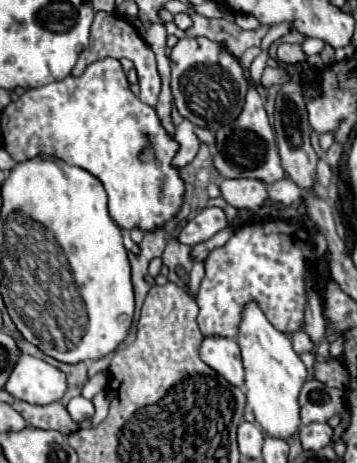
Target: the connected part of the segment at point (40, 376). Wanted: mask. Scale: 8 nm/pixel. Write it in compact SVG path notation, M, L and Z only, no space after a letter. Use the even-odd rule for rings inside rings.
M23 354L13 368L5 390L17 400L45 406L65 396L67 376L59 368Z

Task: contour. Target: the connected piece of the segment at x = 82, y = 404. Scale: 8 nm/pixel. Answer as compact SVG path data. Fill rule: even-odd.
M75 396L69 400L67 404L67 412L69 416L75 420L75 422L83 422L87 418L93 418L95 414L95 408L93 408L93 402L91 400L85 400L83 396Z

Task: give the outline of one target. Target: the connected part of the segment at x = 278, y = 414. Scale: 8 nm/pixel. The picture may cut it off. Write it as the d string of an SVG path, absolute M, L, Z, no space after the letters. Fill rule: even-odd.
M249 302L243 310L243 320L237 336L243 366L245 366L245 386L243 392L247 396L247 406L255 414L255 422L261 426L263 436L291 440L301 430L299 416L299 392L303 382L307 380L307 368L301 362L299 354L293 350L289 336L275 330L271 322L265 318L261 308L255 302Z

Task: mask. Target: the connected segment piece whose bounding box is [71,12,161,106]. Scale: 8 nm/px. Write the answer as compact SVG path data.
M97 12L95 14L95 20L91 24L91 44L81 52L81 56L79 56L79 60L77 60L77 64L75 64L75 68L73 68L71 74L73 76L81 76L83 70L85 70L85 66L89 66L95 60L107 58L107 56L133 60L135 70L137 70L137 76L139 76L139 88L141 88L139 98L145 104L155 106L157 104L157 96L161 92L161 78L159 78L159 72L157 72L157 62L155 62L153 50L139 36L139 32L133 28L133 24L127 18L121 18L121 16L115 16L115 14L107 14L107 12Z

